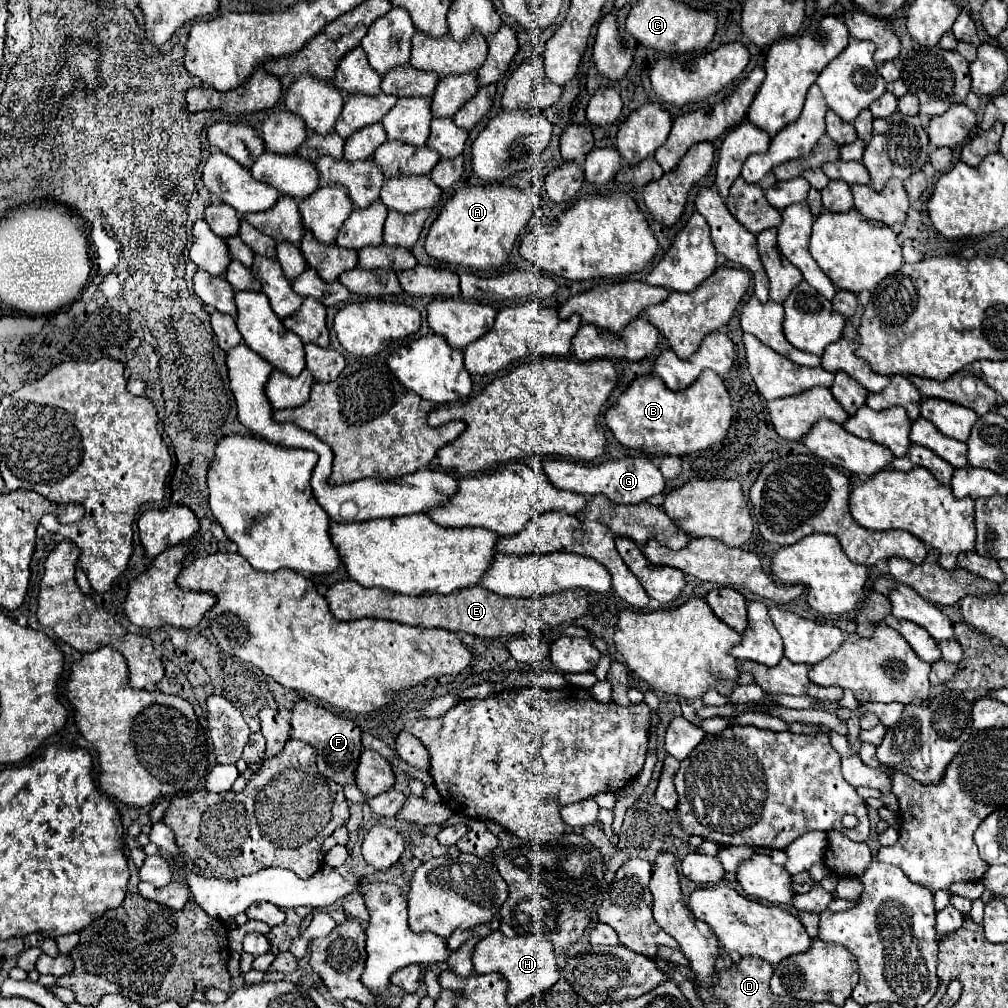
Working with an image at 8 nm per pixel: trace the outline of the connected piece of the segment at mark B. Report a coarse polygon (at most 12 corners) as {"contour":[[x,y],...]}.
{"contour":[[706,370],[672,392],[636,378],[606,412],[642,454],[688,456],[722,442],[730,394]]}

